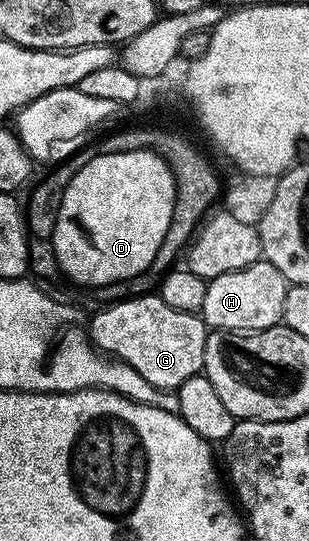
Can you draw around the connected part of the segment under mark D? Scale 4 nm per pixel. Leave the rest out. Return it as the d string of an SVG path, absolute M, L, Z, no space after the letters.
M136 149L135 151L119 151L118 153L108 153L98 157L88 158L86 166L80 168L69 183L61 189L61 202L57 218L53 224L53 257L57 260L57 265L74 281L77 285L102 285L108 287L115 285L119 281L130 281L140 273L146 272L149 265L155 259L155 254L159 252L159 247L163 247L163 235L167 235L167 227L171 227L171 215L177 206L177 177L173 174L172 164L165 160L153 149Z

